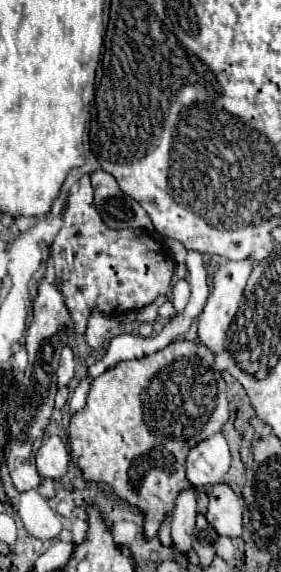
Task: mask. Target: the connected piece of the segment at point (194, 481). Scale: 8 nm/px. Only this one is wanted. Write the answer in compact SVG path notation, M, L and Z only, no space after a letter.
M223 433L197 443L185 459L185 477L193 487L215 485L229 469L229 447Z

